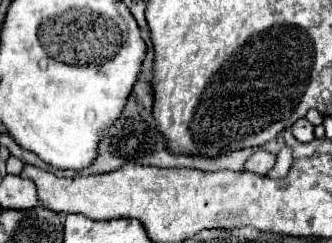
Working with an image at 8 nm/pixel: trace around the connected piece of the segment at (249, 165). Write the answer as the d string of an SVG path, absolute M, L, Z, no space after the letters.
M256 150L250 160L246 162L246 170L254 172L254 174L260 174L260 176L266 176L268 170L276 164L276 154L270 154L266 150Z

